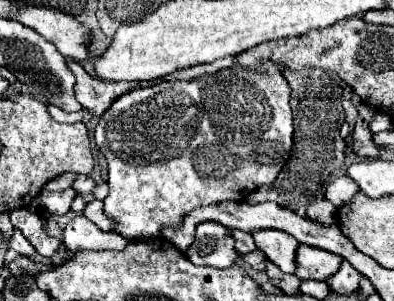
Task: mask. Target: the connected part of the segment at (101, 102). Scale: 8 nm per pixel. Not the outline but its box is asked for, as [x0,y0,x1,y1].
[67,59,139,115]

